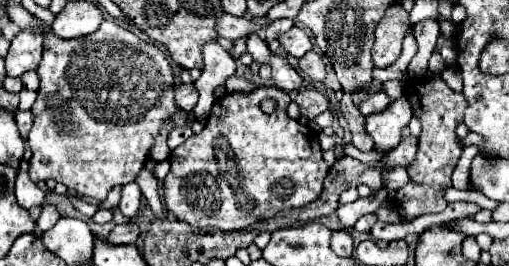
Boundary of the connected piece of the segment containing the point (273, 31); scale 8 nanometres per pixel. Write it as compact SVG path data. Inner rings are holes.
M277 19L277 21L271 21L267 31L265 31L265 41L271 43L273 39L277 39L279 35L283 35L287 29L293 27L293 19Z

